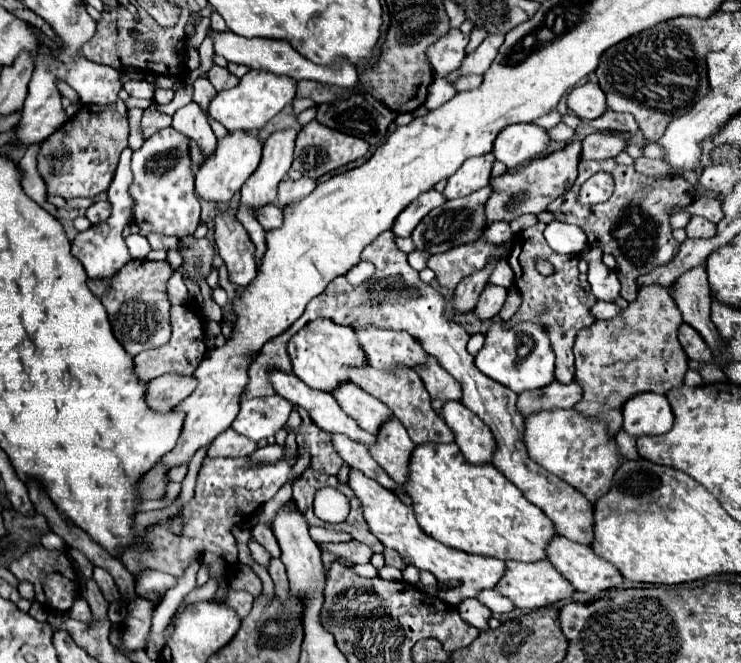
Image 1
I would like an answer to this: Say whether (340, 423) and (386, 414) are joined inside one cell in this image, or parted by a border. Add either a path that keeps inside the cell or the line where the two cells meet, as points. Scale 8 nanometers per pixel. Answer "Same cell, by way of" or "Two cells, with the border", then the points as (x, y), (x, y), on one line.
Two cells, with the border (332, 393), (332, 396), (339, 402), (340, 408), (362, 430), (366, 430), (366, 432), (376, 436)

